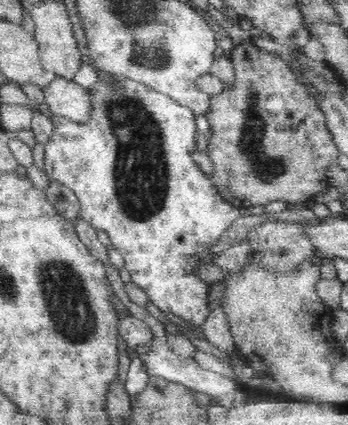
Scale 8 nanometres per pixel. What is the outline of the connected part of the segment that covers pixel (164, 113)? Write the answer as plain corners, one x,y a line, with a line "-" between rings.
118,78
119,85
114,90
110,85
106,85
104,81
90,89
93,92
93,112
90,119
86,123
75,123
68,117
58,117
52,115
51,120
55,126
53,135
45,145
45,171
50,181
56,181
62,185
72,189
80,201
81,217
87,221
96,230
102,229
110,237
111,244
124,257
125,267
132,278
132,282
140,286
146,293
147,297
162,312
174,313
174,315
188,320
194,325
202,325
207,321
209,308
207,307
206,297
208,297
208,286
202,279
198,279
192,271
198,265
198,259
195,253
204,252
217,244
221,235
224,235
233,221
241,215
240,209
224,200
218,190
212,186
212,182
208,180
205,173
200,170
190,157
190,151
196,149
194,137
196,137
196,123
194,122
194,112
186,106
176,103
170,96
163,95
159,91
146,87
144,84
134,82
128,78

